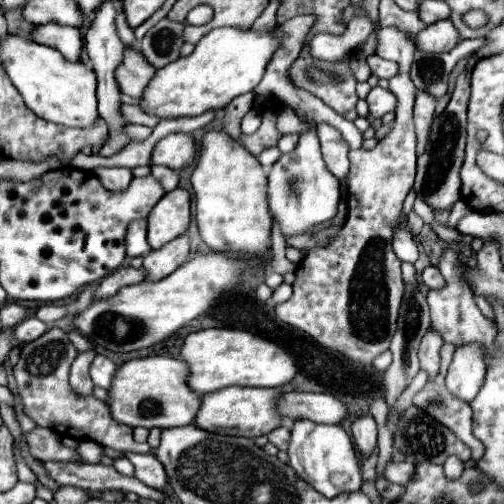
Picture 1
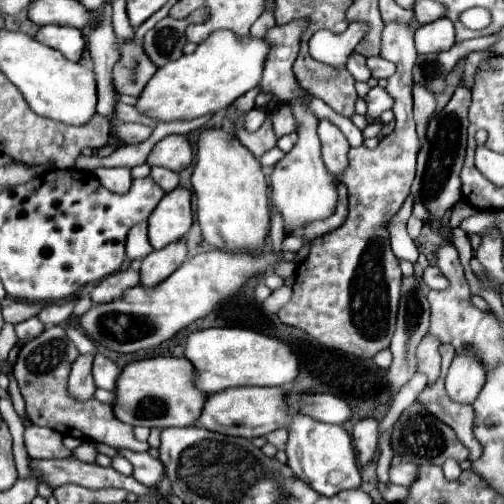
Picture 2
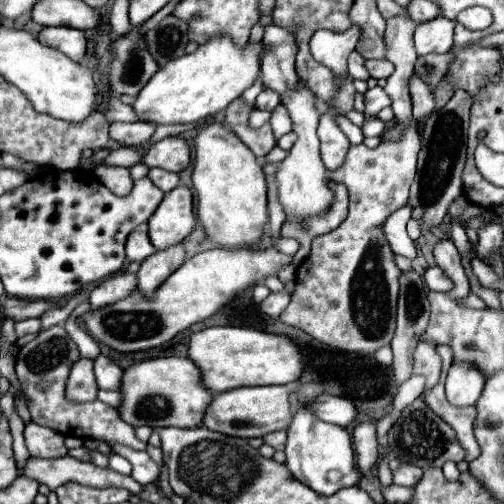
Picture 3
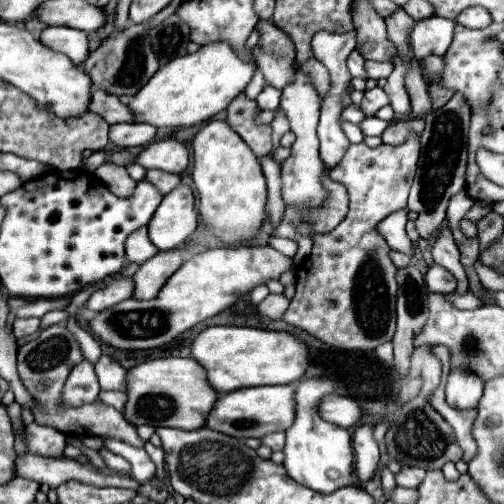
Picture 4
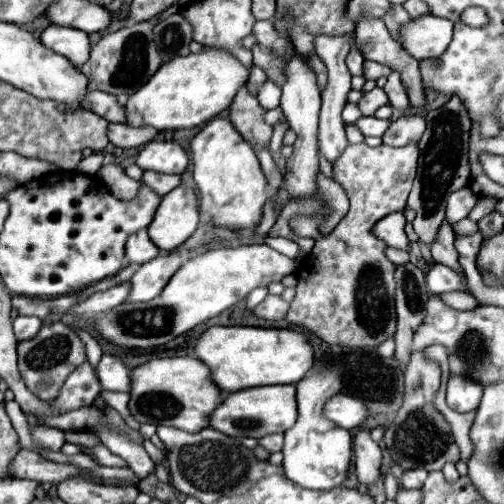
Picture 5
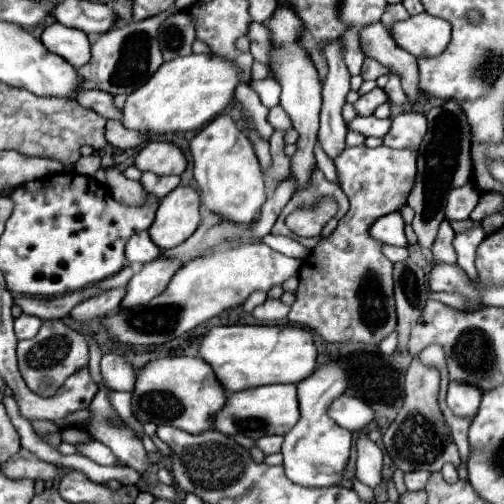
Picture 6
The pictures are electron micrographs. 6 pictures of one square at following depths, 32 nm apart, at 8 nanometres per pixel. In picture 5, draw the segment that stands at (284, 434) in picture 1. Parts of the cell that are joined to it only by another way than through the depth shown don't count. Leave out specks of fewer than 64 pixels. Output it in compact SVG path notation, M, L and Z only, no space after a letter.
M268 434L268 436L260 438L260 446L264 446L270 452L282 450L282 444L284 444L284 434Z

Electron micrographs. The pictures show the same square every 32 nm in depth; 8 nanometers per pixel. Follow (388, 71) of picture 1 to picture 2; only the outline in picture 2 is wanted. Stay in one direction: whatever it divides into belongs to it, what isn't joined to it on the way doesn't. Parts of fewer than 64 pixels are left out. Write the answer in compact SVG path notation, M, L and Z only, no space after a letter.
M380 56L368 58L368 68L374 78L390 78L396 72L396 64L392 64Z

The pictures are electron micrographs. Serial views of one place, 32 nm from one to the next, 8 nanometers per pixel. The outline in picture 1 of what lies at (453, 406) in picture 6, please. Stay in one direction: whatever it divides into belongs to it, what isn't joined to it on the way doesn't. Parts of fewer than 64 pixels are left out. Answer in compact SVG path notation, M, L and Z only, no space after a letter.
M462 344L454 352L454 360L446 376L446 386L458 398L470 402L478 394L484 382L484 374L486 360L484 352L480 352L480 344Z

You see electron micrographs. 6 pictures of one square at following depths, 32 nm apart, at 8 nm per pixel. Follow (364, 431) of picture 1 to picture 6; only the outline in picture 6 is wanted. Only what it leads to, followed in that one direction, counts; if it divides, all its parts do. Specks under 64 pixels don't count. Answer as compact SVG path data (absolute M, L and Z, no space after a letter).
M362 432L356 440L356 452L356 478L366 486L376 488L382 480L382 450Z

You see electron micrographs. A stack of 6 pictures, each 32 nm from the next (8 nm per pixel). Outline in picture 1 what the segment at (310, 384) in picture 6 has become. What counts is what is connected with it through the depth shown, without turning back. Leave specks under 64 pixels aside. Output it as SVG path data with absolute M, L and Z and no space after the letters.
M308 420L294 422L288 456L288 464L296 470L296 474L326 498L336 498L342 492L358 492L362 486L358 458L352 440L342 426L314 424Z

